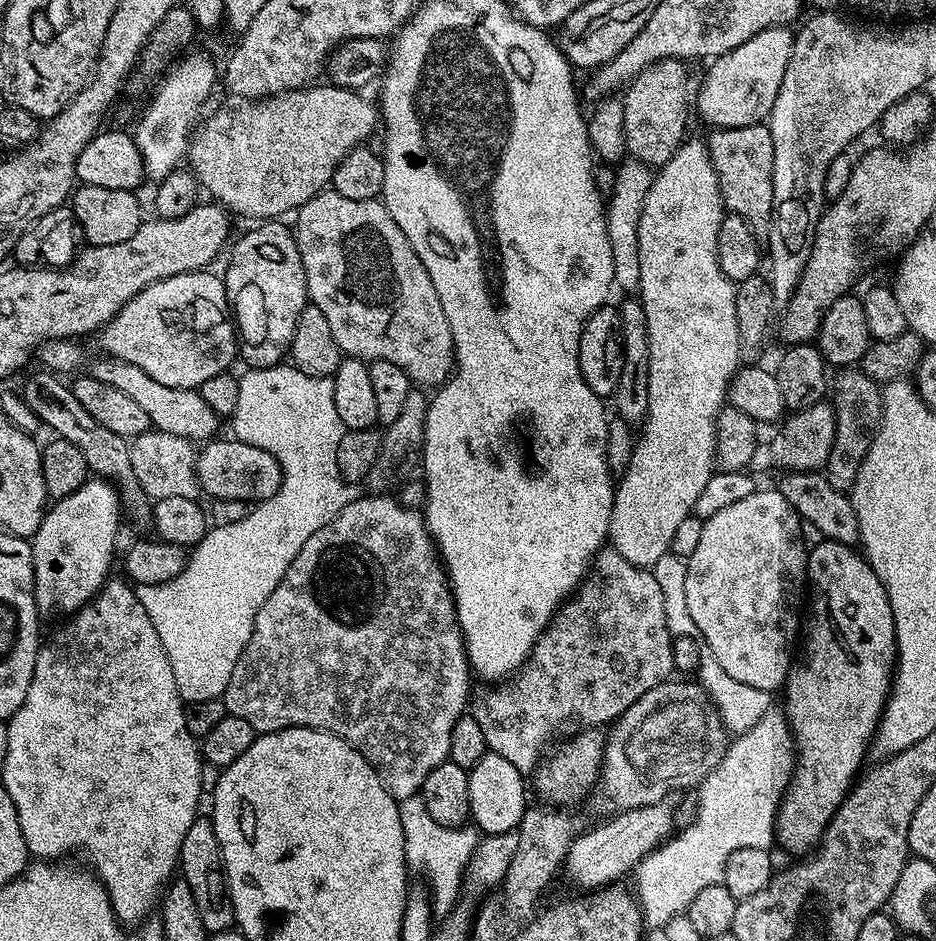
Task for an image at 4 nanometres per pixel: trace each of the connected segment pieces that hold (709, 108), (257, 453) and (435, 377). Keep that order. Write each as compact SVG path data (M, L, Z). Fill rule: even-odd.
M791 27L771 28L762 30L762 34L754 34L750 42L742 42L742 46L734 46L726 54L715 57L700 84L700 93L694 96L694 112L701 116L706 123L712 124L713 129L733 128L734 126L750 126L767 121L774 106L774 98L778 96L778 86L782 84L782 74L786 72L786 62L790 60L792 38Z
M235 438L220 439L209 439L199 449L194 465L197 485L203 491L205 488L216 500L269 500L278 490L282 480L280 463L258 446L250 446Z
M325 190L303 204L294 219L294 235L306 274L309 301L322 310L341 353L365 362L394 362L394 366L402 366L416 386L443 384L452 375L456 363L450 322L446 310L442 310L438 290L434 290L434 282L430 282L430 274L422 266L422 258L414 254L410 238L390 218L390 210L379 199L342 198L342 194Z

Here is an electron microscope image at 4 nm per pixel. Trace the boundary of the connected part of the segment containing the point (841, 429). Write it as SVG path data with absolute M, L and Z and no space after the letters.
M844 366L835 373L830 384L830 403L836 411L836 429L832 449L828 455L826 475L830 486L834 490L847 493L852 483L856 481L856 474L860 469L860 462L872 441L872 434L880 423L882 407L882 388L875 380L871 380L859 367Z

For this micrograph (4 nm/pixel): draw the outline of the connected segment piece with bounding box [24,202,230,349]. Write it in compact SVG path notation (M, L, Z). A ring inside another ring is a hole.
M215 202L197 203L180 218L145 219L134 230L134 238L126 242L114 242L110 246L93 244L85 247L76 259L62 268L64 274L64 320L48 320L48 334L24 334L32 338L32 345L38 347L45 340L81 338L87 332L95 333L134 298L146 286L162 278L170 278L183 272L199 272L229 243L229 213ZM228 240L228 241L227 241Z

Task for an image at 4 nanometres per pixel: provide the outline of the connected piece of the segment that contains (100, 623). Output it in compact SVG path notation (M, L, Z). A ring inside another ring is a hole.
M109 578L104 581L100 593L88 604L71 613L68 620L52 637L45 639L40 645L34 662L34 678L30 678L30 690L26 690L26 702L18 706L18 710L7 721L8 745L6 746L6 766L2 769L2 786L6 794L10 794L10 802L14 802L14 810L18 814L18 826L22 826L22 838L26 838L29 853L40 862L56 862L60 856L68 856L71 852L81 852L89 860L91 871L108 892L108 900L112 904L112 913L121 925L139 925L149 919L148 912L157 905L162 889L169 883L170 877L177 871L180 858L182 838L186 838L186 830L190 830L190 822L198 818L196 812L200 808L200 764L202 765L202 748L192 737L188 729L188 720L184 717L185 701L178 694L178 686L174 682L174 670L170 670L170 658L166 658L166 650L162 650L162 638L158 638L158 630L154 630L154 622L150 622L150 614L142 606L136 588L127 579Z

